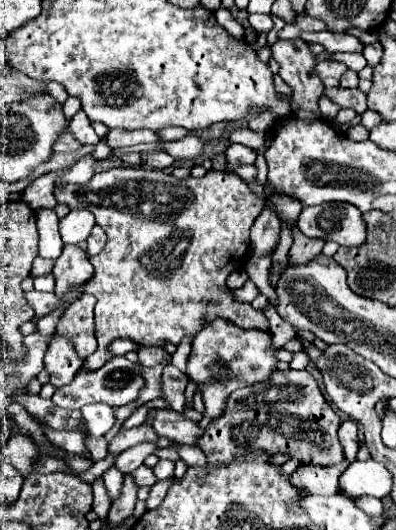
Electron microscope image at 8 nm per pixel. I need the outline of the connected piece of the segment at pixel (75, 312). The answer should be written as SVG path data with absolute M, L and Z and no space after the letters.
M93 296L77 298L69 308L65 308L63 316L57 322L55 334L49 336L49 342L55 338L65 338L73 344L73 348L81 360L91 356L97 350L93 306L95 306Z

